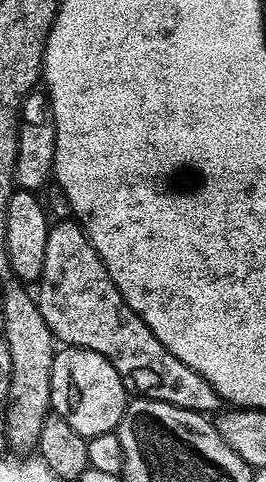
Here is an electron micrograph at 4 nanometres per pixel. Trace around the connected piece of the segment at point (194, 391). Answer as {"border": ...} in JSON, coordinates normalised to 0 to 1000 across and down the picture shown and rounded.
{"border":[[[259,452],[211,461],[218,465],[203,463],[177,485],[162,568],[147,583],[154,600],[132,606],[162,668],[177,668],[203,699],[233,716],[323,722],[402,743],[402,751],[432,759],[474,807],[519,824],[714,846],[722,855],[812,857],[835,844],[838,830],[793,793],[718,768],[718,759],[673,751],[673,743],[658,743],[658,734],[643,734],[643,726],[628,726],[598,701],[583,701],[583,693],[568,693],[523,651],[477,635],[305,467]]]}

